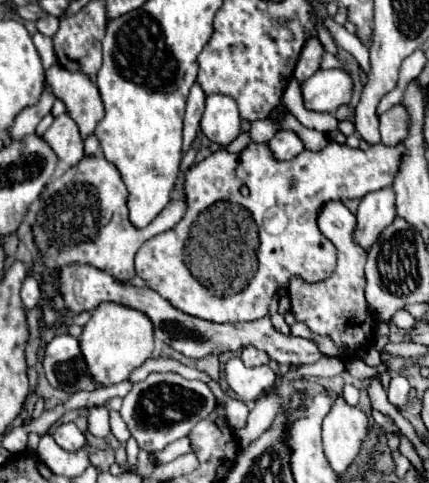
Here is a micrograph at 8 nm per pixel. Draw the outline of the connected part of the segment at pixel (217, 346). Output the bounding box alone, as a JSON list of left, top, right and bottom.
[58,265,322,365]

